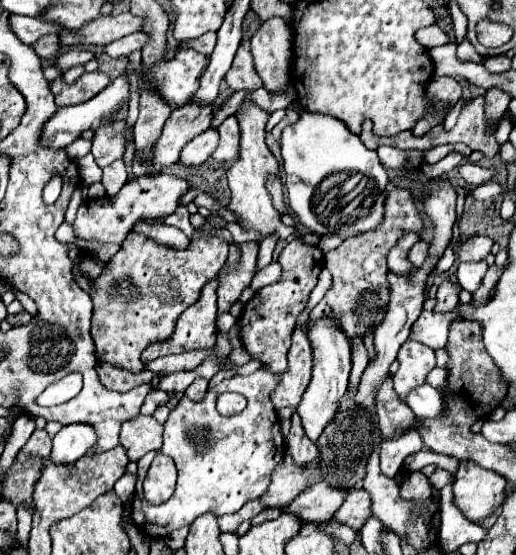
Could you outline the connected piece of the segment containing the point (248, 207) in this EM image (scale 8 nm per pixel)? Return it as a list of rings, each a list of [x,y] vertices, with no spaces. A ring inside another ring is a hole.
[[[249,100],[243,102],[243,106],[235,114],[235,118],[239,120],[241,142],[239,142],[239,158],[227,170],[229,188],[231,188],[229,210],[239,216],[239,224],[245,226],[245,228],[255,228],[263,236],[269,236],[271,232],[277,232],[279,238],[287,238],[287,236],[295,236],[295,228],[285,226],[281,222],[281,216],[273,208],[271,196],[269,196],[269,192],[265,188],[267,174],[277,174],[279,172],[279,164],[277,164],[275,156],[269,152],[269,148],[265,144],[265,130],[263,128],[265,128],[269,116],[271,116],[269,112],[261,110],[257,104],[253,104]]]

